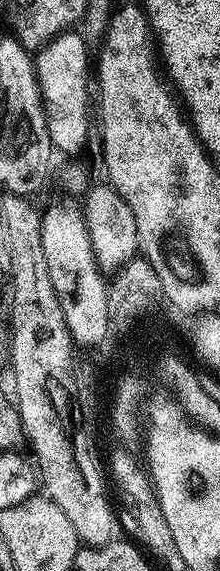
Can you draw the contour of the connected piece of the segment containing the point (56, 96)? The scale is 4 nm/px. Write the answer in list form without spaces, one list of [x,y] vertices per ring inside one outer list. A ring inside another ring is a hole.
[[[67,31],[59,37],[53,37],[48,44],[37,50],[33,58],[34,73],[38,78],[38,89],[45,106],[48,135],[53,148],[60,154],[78,153],[86,143],[88,133],[88,89],[92,87],[92,77],[86,74],[88,69],[88,50],[81,32]]]

